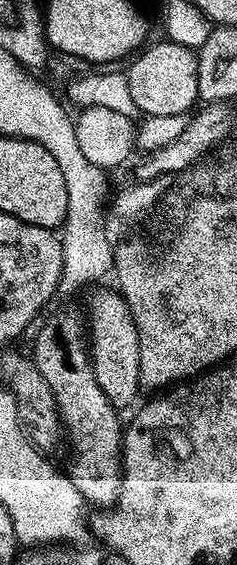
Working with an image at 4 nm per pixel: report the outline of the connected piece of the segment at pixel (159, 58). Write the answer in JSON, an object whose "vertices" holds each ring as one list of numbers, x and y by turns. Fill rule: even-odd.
{"vertices":[[169,39,154,47,149,46,129,69,129,91,136,105,145,116,187,114,194,103,197,104,197,54,182,44],[152,47,152,48,151,48]]}

